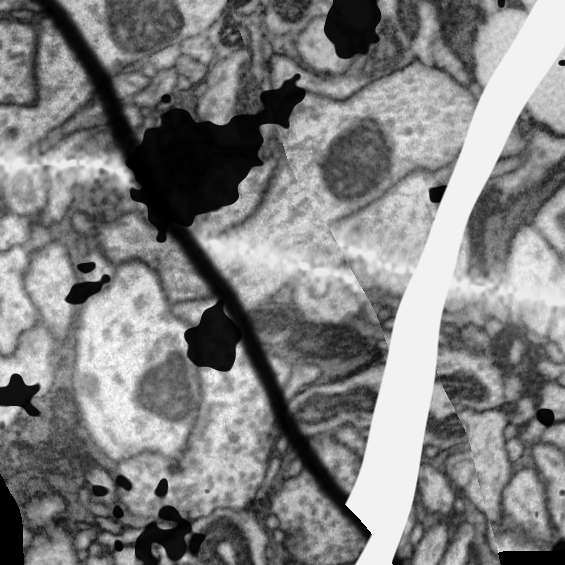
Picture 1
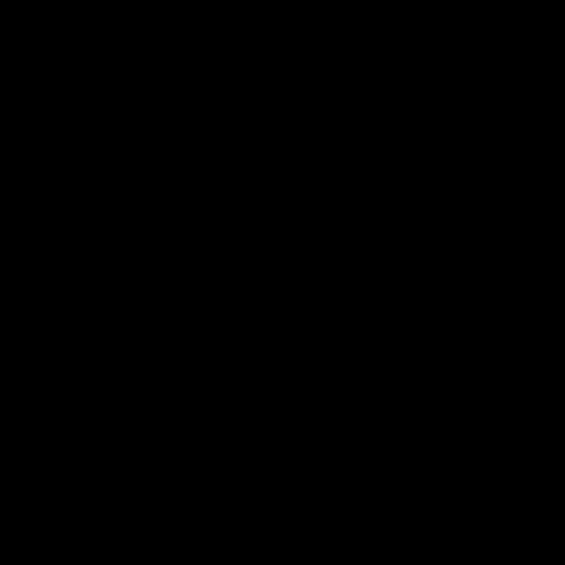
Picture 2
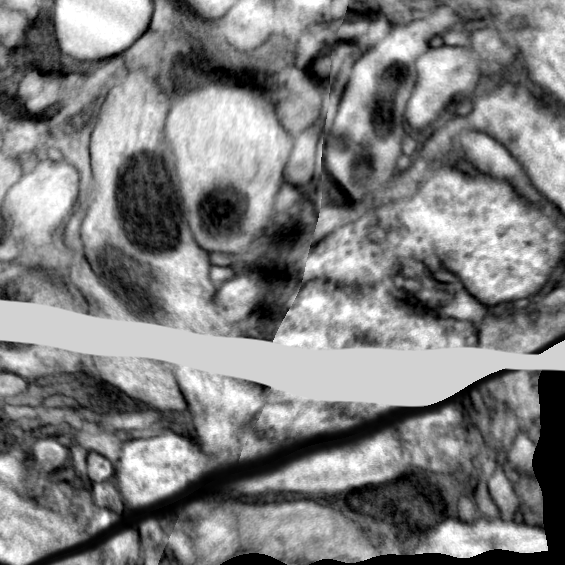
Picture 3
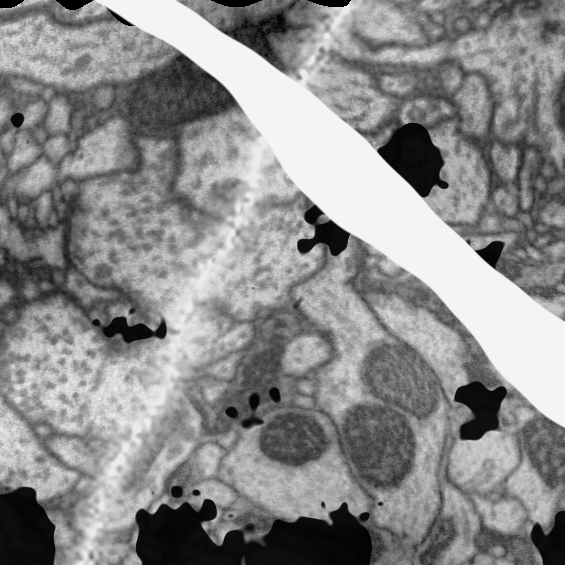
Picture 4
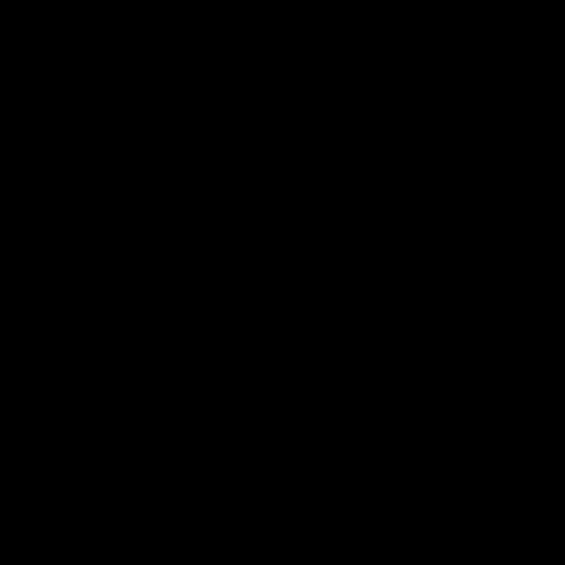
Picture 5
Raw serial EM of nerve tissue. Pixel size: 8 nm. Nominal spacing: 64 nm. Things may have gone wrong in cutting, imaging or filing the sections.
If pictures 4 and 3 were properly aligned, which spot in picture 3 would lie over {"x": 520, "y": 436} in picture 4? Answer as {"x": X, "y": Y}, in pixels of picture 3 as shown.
{"x": 3, "y": 228}

